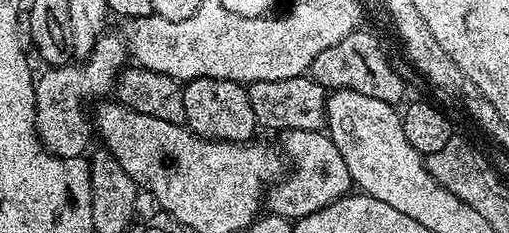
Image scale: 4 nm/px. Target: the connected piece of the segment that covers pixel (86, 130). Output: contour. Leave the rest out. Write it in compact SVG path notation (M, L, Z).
M110 31L99 37L94 52L89 54L87 65L77 65L71 63L57 67L47 68L43 77L39 76L34 83L34 126L38 128L38 137L42 140L42 148L47 153L54 154L59 159L78 159L78 156L86 149L86 144L92 137L92 125L88 120L88 113L82 110L82 96L85 93L91 93L94 99L102 99L107 96L106 93L115 88L116 78L123 72L125 61L128 61L128 50L125 41L117 32Z

